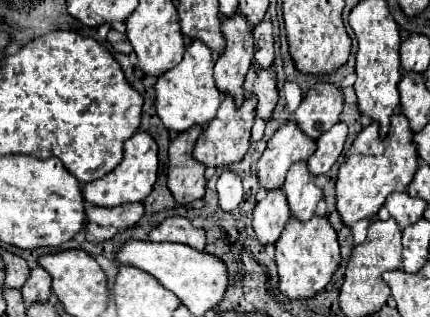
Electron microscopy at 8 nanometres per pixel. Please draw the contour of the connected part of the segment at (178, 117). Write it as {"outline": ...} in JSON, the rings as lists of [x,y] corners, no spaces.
{"outline":[[[196,39],[186,47],[182,61],[174,69],[160,75],[156,81],[156,113],[162,119],[164,127],[170,131],[186,131],[192,125],[206,125],[214,119],[220,107],[220,99],[222,93],[214,83],[212,51]]]}

